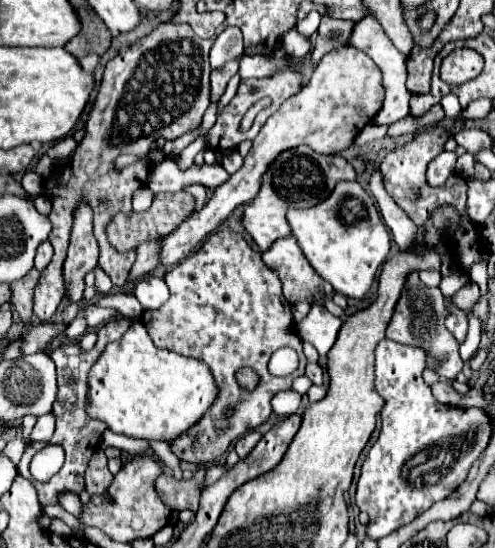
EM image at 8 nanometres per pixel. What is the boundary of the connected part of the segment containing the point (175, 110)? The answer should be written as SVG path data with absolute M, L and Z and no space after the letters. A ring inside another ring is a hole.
M166 22L152 30L148 36L134 42L124 54L118 54L106 64L104 80L100 84L98 98L86 124L86 136L52 190L50 222L54 228L48 240L54 246L54 256L50 264L42 270L34 294L34 314L42 322L48 322L52 318L58 308L58 302L64 296L62 262L66 258L74 210L80 202L88 204L94 212L94 236L100 246L98 266L110 276L114 286L122 286L126 282L128 272L136 260L136 250L116 252L106 242L106 224L116 212L132 210L130 204L134 192L146 184L146 174L150 166L144 162L144 158L156 138L162 136L166 140L174 140L186 134L190 128L200 126L202 114L206 110L206 92L210 86L208 48L208 40L200 40L194 32L186 32L184 24ZM118 154L134 154L140 158L140 162L118 174L112 168Z

